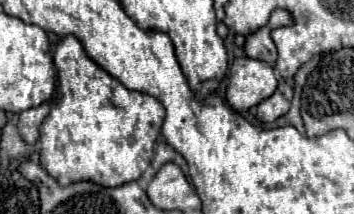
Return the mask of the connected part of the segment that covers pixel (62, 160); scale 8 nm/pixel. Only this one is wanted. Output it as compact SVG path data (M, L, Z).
M64 36L54 52L60 76L54 106L40 126L40 164L62 186L90 180L100 186L134 182L150 166L154 144L164 122L164 106L142 92L128 90L94 60L90 60L76 36Z

